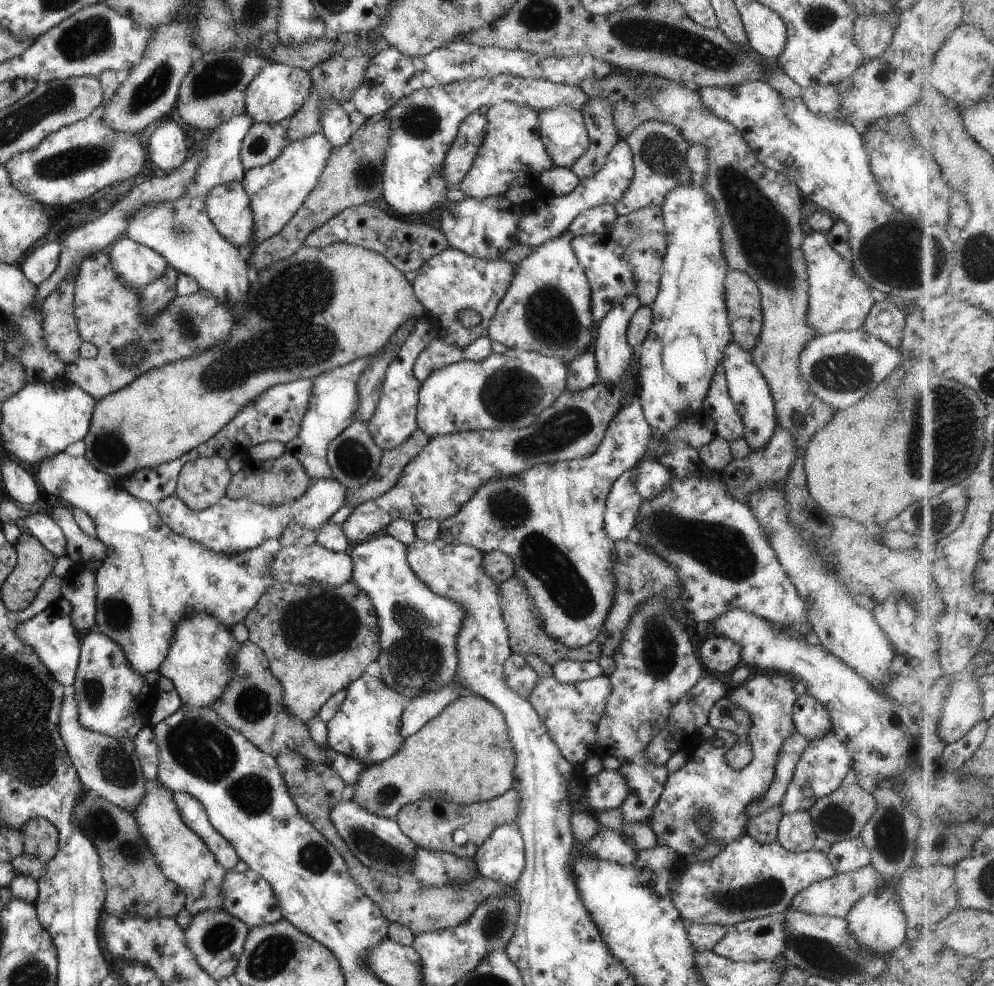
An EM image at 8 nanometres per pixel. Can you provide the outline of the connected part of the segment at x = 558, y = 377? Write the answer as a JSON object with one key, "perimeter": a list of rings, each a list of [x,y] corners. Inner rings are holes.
{"perimeter":[[[508,349],[506,353],[490,353],[484,360],[471,361],[466,358],[461,361],[449,364],[444,368],[435,370],[426,377],[426,380],[421,382],[419,390],[419,399],[417,404],[417,425],[420,430],[428,436],[429,439],[447,435],[450,433],[457,433],[460,431],[481,431],[481,430],[494,430],[494,429],[521,429],[530,426],[537,418],[540,412],[548,408],[567,388],[567,370],[568,363],[559,359],[558,357],[547,357],[536,351],[523,351],[520,349]]]}

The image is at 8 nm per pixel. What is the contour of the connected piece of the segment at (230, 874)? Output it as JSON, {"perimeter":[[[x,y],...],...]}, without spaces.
{"perimeter":[[[250,868],[244,872],[228,871],[219,890],[223,894],[223,910],[251,927],[272,924],[283,917],[270,883]]]}

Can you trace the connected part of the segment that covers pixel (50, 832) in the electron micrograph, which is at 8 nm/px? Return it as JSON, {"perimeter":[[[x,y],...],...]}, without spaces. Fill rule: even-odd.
{"perimeter":[[[34,817],[20,829],[26,832],[26,854],[39,857],[44,864],[48,864],[58,852],[59,832],[54,824],[44,817]]]}

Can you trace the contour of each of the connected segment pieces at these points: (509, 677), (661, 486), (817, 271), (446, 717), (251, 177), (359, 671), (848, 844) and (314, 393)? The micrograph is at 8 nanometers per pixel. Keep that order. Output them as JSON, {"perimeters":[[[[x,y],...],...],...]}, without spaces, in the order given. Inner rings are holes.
{"perimeters":[[[[512,653],[505,660],[503,673],[507,687],[526,700],[539,679],[532,665],[522,655],[516,653]]],[[[643,459],[635,469],[635,487],[644,501],[664,491],[673,479],[670,469],[657,460]]],[[[822,231],[807,232],[802,244],[809,272],[807,322],[822,335],[838,330],[855,331],[863,326],[875,300],[870,286],[855,273],[853,260],[835,251],[826,235]]],[[[458,697],[418,732],[406,737],[398,752],[362,770],[353,784],[351,800],[370,814],[390,819],[397,816],[402,806],[416,801],[442,799],[459,805],[471,805],[499,797],[513,787],[517,759],[505,720],[502,711],[484,697]]],[[[314,133],[297,141],[290,141],[272,162],[245,171],[241,183],[250,198],[255,228],[253,242],[244,248],[240,248],[247,266],[249,266],[249,256],[253,248],[258,243],[262,243],[264,239],[280,232],[302,206],[310,192],[314,190],[332,149],[331,142],[322,133]]],[[[353,581],[334,586],[274,583],[262,593],[243,623],[249,630],[249,640],[266,653],[272,674],[282,683],[283,703],[289,715],[306,724],[335,692],[362,676],[364,668],[376,661],[380,652],[379,620],[374,605]]],[[[860,836],[830,843],[830,848],[824,852],[838,873],[865,867],[870,865],[871,861],[870,850],[866,848]]],[[[371,356],[362,357],[327,370],[313,379],[309,405],[302,417],[299,431],[285,444],[286,451],[291,452],[302,463],[312,482],[320,479],[334,480],[327,461],[327,450],[330,441],[355,421],[354,413],[359,403],[357,380],[370,361]]]]}

